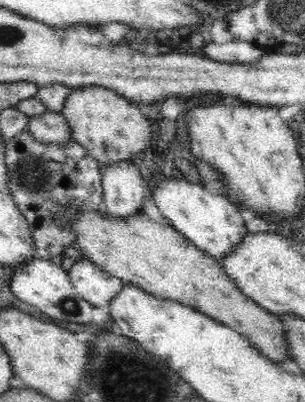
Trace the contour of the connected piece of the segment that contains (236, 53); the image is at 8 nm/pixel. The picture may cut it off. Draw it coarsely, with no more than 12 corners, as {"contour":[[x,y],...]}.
{"contour":[[210,42],[201,54],[230,64],[255,64],[266,51],[255,43]]}

